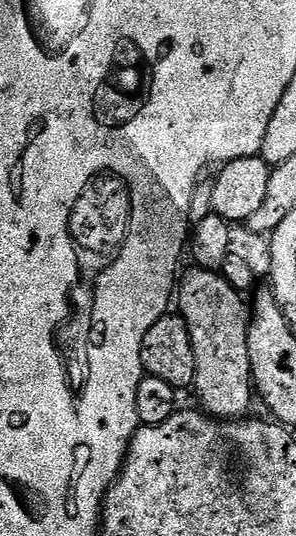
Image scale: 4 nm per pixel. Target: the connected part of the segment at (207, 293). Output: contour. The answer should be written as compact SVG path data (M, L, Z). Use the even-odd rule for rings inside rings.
M191 268L186 278L181 278L176 289L176 309L188 323L188 335L192 335L192 351L196 355L196 376L192 386L202 400L201 408L215 419L242 419L250 409L250 400L255 400L256 390L250 375L248 355L248 305L242 302L243 294L226 282L221 272L213 269Z

